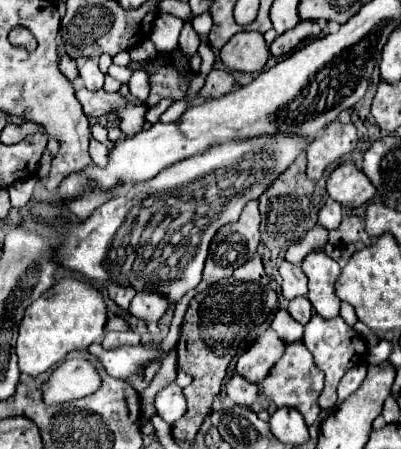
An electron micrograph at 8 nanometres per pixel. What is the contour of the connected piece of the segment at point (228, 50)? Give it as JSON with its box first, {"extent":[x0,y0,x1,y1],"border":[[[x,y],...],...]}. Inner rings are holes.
{"extent":[221,30,269,72],"border":[[[243,30],[233,36],[221,48],[221,60],[229,70],[237,72],[259,72],[269,56],[269,46],[263,40],[263,34]]]}

